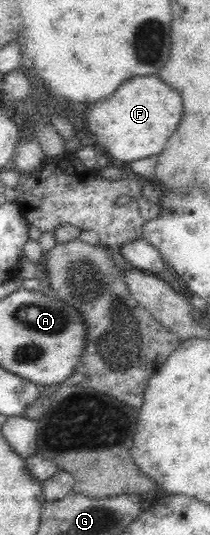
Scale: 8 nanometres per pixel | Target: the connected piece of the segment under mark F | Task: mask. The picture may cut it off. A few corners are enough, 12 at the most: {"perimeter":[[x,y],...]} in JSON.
{"perimeter":[[159,77],[125,81],[90,105],[101,152],[130,163],[161,154],[181,95]]}

